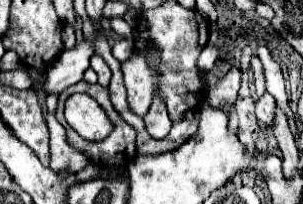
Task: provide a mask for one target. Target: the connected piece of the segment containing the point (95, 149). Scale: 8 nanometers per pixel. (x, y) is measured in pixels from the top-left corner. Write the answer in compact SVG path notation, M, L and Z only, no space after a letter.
M81 80L63 91L59 95L58 102L61 99L67 100L75 93L87 93L95 101L99 101L99 105L105 109L107 117L113 123L113 131L107 139L99 143L89 143L89 141L81 141L81 137L71 127L65 125L67 141L71 145L77 145L77 149L85 149L85 153L89 153L93 157L93 163L97 165L117 165L119 163L119 167L125 167L135 157L135 129L131 129L131 126L123 121L121 115L111 107L107 89L91 89L91 85Z

